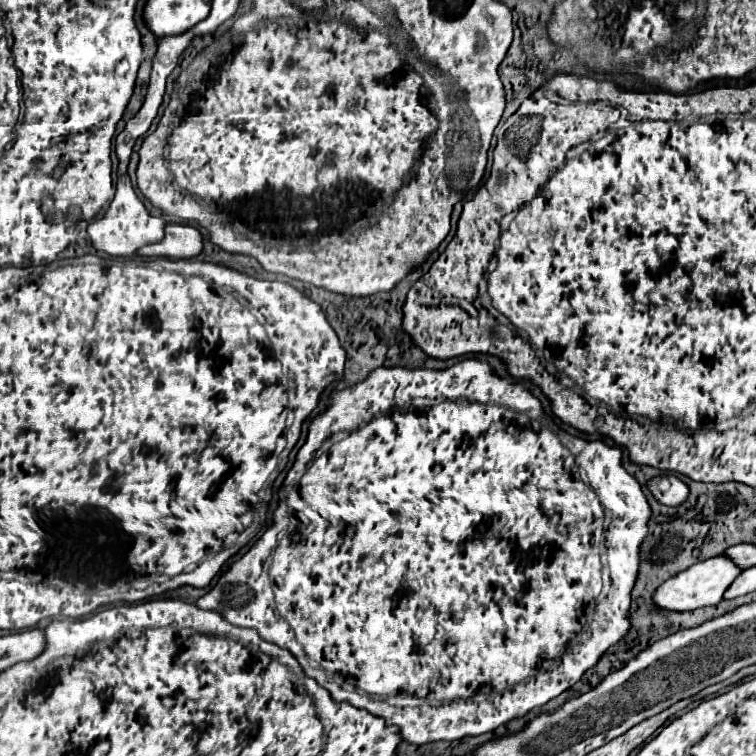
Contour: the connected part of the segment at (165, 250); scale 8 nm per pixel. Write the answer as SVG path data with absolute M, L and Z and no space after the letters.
M166 224L166 236L162 242L138 250L140 256L162 256L172 260L188 260L202 252L202 234L188 224Z

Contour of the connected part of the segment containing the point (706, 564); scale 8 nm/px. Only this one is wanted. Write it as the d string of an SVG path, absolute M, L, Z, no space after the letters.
M720 554L702 562L696 562L694 566L686 568L684 572L672 576L670 580L666 580L654 594L654 602L656 606L664 608L664 610L696 610L696 608L704 608L704 606L716 606L722 598L724 592L730 588L730 584L738 578L742 570L738 568L738 564L732 562L732 558Z

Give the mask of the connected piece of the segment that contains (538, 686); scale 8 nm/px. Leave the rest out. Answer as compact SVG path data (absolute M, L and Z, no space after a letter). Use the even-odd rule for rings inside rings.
M478 358L460 360L460 362L456 362L454 366L448 366L448 368L444 368L444 370L402 368L402 366L386 368L386 366L380 366L380 368L372 370L372 372L366 376L366 380L362 380L362 382L350 386L350 388L342 388L342 390L336 388L336 390L332 390L328 408L326 408L322 414L318 414L318 416L310 422L307 439L298 451L296 460L288 471L283 483L284 489L290 489L290 492L288 492L288 500L286 500L286 504L288 504L288 508L290 508L288 536L280 536L281 532L285 531L285 524L283 524L283 521L275 519L273 524L269 526L260 539L257 540L256 544L254 544L240 560L236 560L236 562L232 562L232 564L228 566L228 570L218 578L216 586L214 586L208 594L204 594L204 596L200 596L200 598L196 600L196 606L202 608L202 610L216 610L216 612L220 612L230 624L240 626L240 628L254 628L254 630L260 634L262 640L272 642L272 644L278 644L280 648L290 650L290 652L300 660L298 664L302 666L304 674L310 676L310 678L314 678L322 688L326 688L326 690L330 692L330 696L332 696L334 702L348 702L348 704L352 704L352 706L356 706L356 708L368 710L370 714L374 714L374 716L378 716L378 718L384 718L386 724L388 724L388 726L396 726L396 728L400 730L402 740L406 740L406 742L410 742L410 744L428 744L428 742L438 742L438 740L460 740L460 738L464 738L464 736L478 736L478 734L484 734L484 732L492 732L492 730L496 730L498 726L502 726L502 724L506 724L506 722L510 722L510 720L514 720L514 718L522 718L522 716L524 716L526 712L530 712L532 708L544 706L548 700L552 700L552 698L560 696L564 690L572 688L572 686L582 678L582 674L584 674L586 670L590 670L590 668L596 666L596 662L604 656L604 652L606 652L610 646L618 644L618 642L630 632L632 622L630 622L630 592L628 592L628 590L632 590L638 570L640 570L642 542L644 542L646 536L648 536L648 520L650 520L652 508L650 508L648 498L646 498L646 494L644 494L640 482L636 480L636 476L632 476L632 474L622 466L622 448L620 448L620 446L616 446L616 444L610 446L610 444L606 444L606 442L602 442L602 440L586 440L586 438L570 436L570 442L572 442L570 446L572 446L572 450L574 450L574 442L576 442L576 440L578 440L578 448L582 450L582 462L580 462L580 460L578 460L578 454L574 456L574 454L570 452L570 448L566 448L566 446L560 442L558 434L552 432L546 424L540 422L543 416L544 408L542 408L540 400L538 400L532 392L528 392L528 388L526 388L522 382L500 378L500 376L494 372L494 368L492 368L486 360L478 360ZM338 430L346 430L348 436L346 436L344 440L332 444L332 448L330 448L328 452L322 452L320 456L314 456L316 450L321 447L328 436L332 436L332 434L338 432ZM600 502L604 502L604 508L612 510L612 514L614 514L614 520L612 520L612 524L610 524L610 528L608 528L608 532L606 532L608 566L610 566L612 585L610 592L608 592L608 596L604 598L604 602L598 602L598 604L596 604L596 598L598 598L598 594L600 594L600 590L602 590L600 544L602 544L602 538L604 538L604 526L602 526L602 524L604 524L604 508L602 508ZM268 560L270 560L270 564L268 564L268 568L266 568L268 580L260 580L262 566L264 566L264 562L268 562Z

